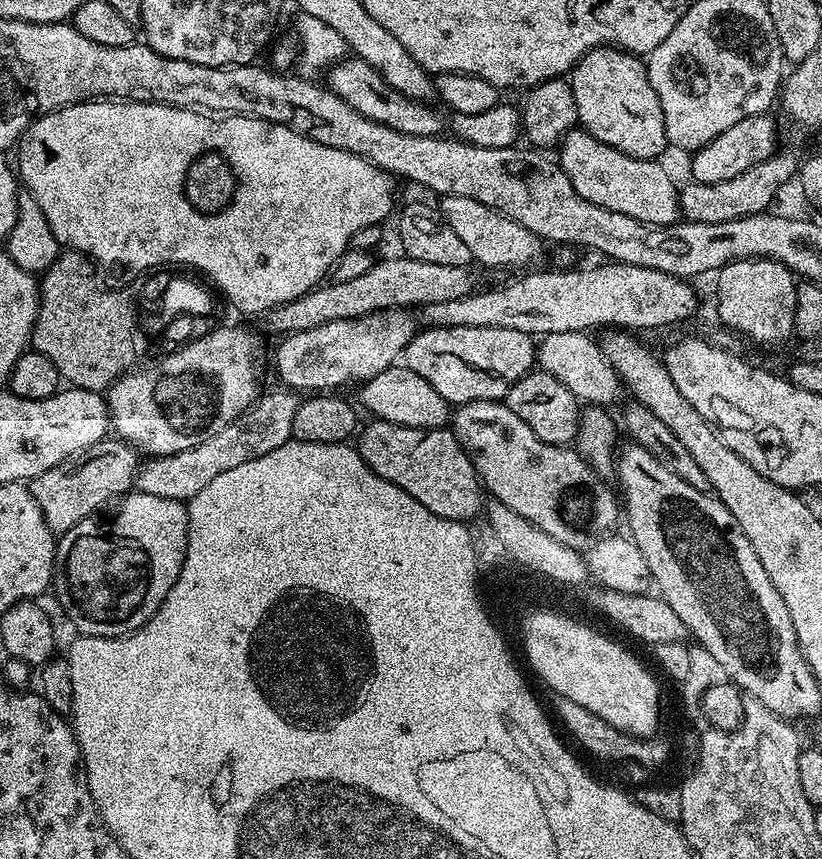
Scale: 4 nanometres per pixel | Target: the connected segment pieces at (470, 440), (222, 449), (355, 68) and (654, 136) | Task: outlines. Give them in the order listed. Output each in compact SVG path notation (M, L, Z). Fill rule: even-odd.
M475 400L474 402L461 404L451 413L450 427L453 434L458 438L458 442L464 447L464 451L468 453L468 456L472 460L472 465L476 468L476 475L480 477L480 483L486 489L487 495L491 497L491 499L510 506L510 510L514 510L514 514L522 514L522 518L526 518L526 522L538 526L538 530L546 530L546 534L550 534L550 538L558 538L558 542L580 550L591 544L594 538L599 538L611 533L613 529L615 529L612 527L615 526L616 519L618 519L619 516L621 519L622 508L618 503L617 495L614 492L612 494L611 490L600 481L603 480L601 473L595 472L591 466L584 461L583 456L580 455L575 447L542 442L542 438L538 438L538 434L534 434L534 430L530 430L530 426L526 426L526 422L522 422L522 418L518 418L518 414L514 414L514 410L510 410L507 403L499 400Z
M290 390L264 393L246 411L240 413L230 426L223 427L218 434L212 435L206 442L178 454L155 456L139 467L135 489L160 498L174 498L189 501L223 471L230 470L248 462L250 458L262 457L289 442L292 438L294 413L299 397Z
M355 58L342 59L327 69L327 76L327 87L336 92L342 102L354 106L354 110L366 118L382 122L382 126L390 126L390 130L411 136L440 136L443 133L444 120L431 108L431 103L411 100L398 94L398 90L394 90L394 86L386 83L382 74L378 74L378 70L366 62Z
M595 48L572 67L570 83L576 103L576 119L585 132L598 138L598 142L606 142L606 146L614 146L614 150L622 150L622 154L630 158L654 160L663 157L664 148L669 147L669 142L662 118L662 106L658 94L654 94L654 86L650 86L647 63L641 57L626 52L623 48Z

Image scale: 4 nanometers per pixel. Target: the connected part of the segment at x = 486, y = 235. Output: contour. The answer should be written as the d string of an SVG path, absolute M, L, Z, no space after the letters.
M446 196L439 203L439 215L448 223L450 230L454 230L454 234L458 234L458 238L462 238L462 242L466 242L466 246L470 246L470 254L477 265L480 263L485 264L488 268L524 270L540 252L542 241L539 236L535 236L518 222L506 218L506 214L502 214L490 206L482 206L482 202L478 202L474 198Z

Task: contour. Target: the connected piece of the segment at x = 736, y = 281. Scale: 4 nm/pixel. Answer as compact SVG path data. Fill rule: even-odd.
M753 258L751 260L735 260L715 273L716 279L716 312L720 320L728 328L741 332L748 340L756 344L780 344L789 335L793 335L796 323L797 277L782 262Z

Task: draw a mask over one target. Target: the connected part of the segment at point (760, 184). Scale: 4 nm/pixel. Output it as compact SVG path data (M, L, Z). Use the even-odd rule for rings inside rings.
M777 150L772 153L770 158L766 158L754 166L750 166L750 170L746 170L734 178L726 178L726 182L714 182L713 184L688 182L688 185L686 185L685 188L683 185L678 192L679 207L683 219L689 220L690 222L730 222L734 218L744 218L746 216L753 216L759 212L767 212L773 207L772 203L775 202L776 195L778 195L791 180L793 183L797 172L798 156L795 156L792 152Z

